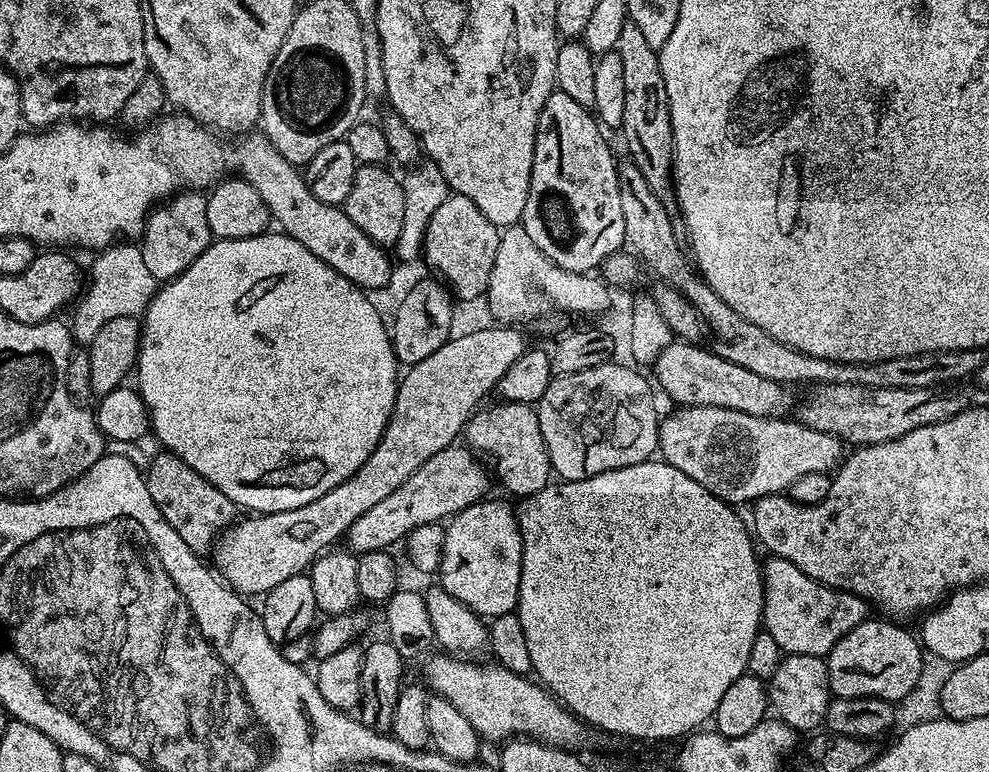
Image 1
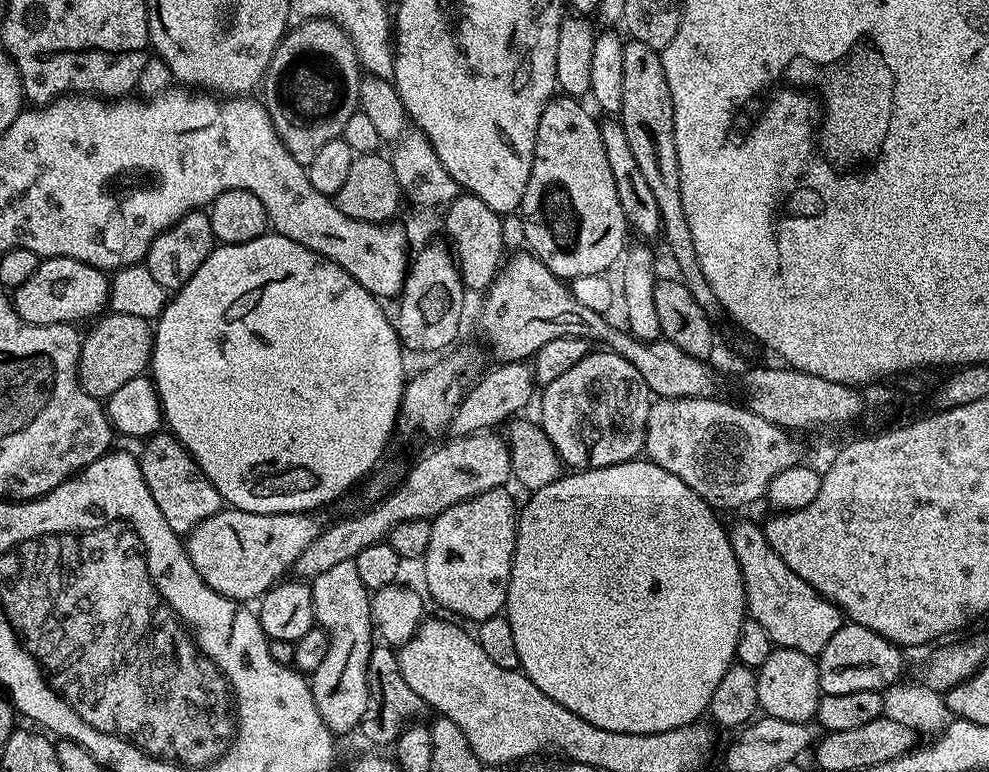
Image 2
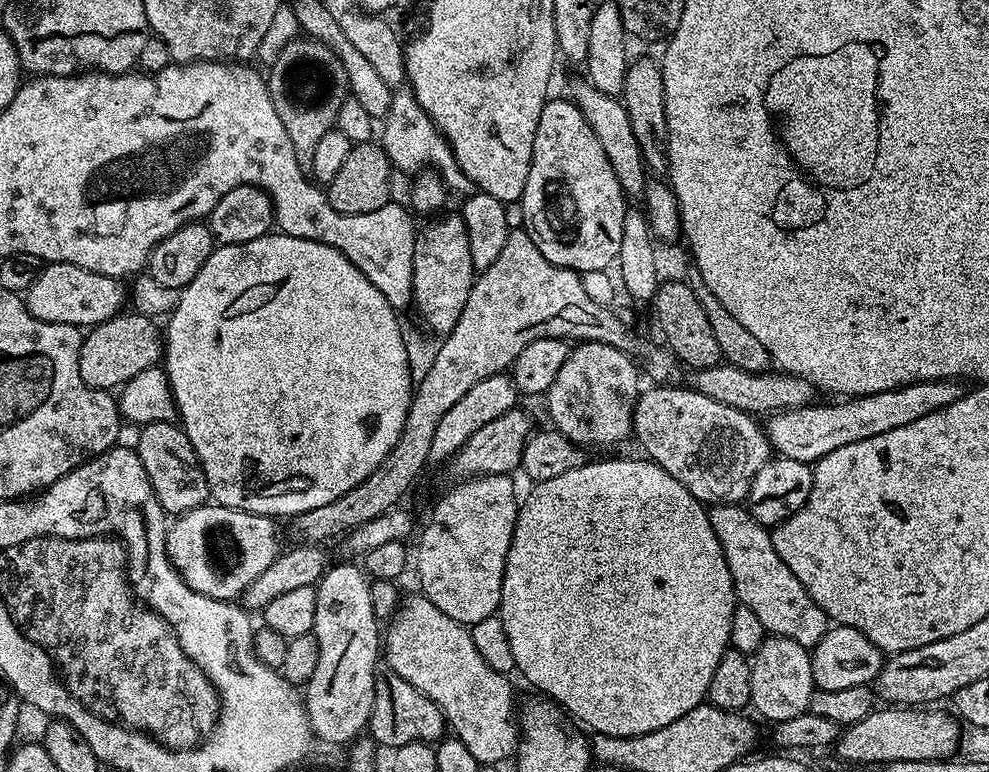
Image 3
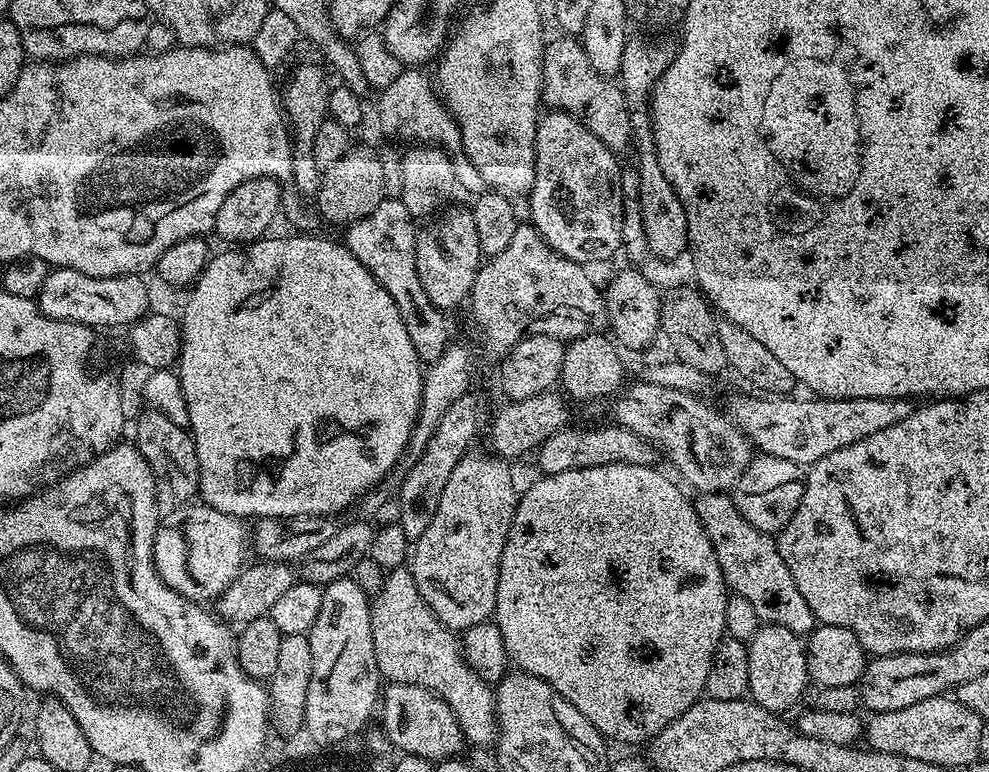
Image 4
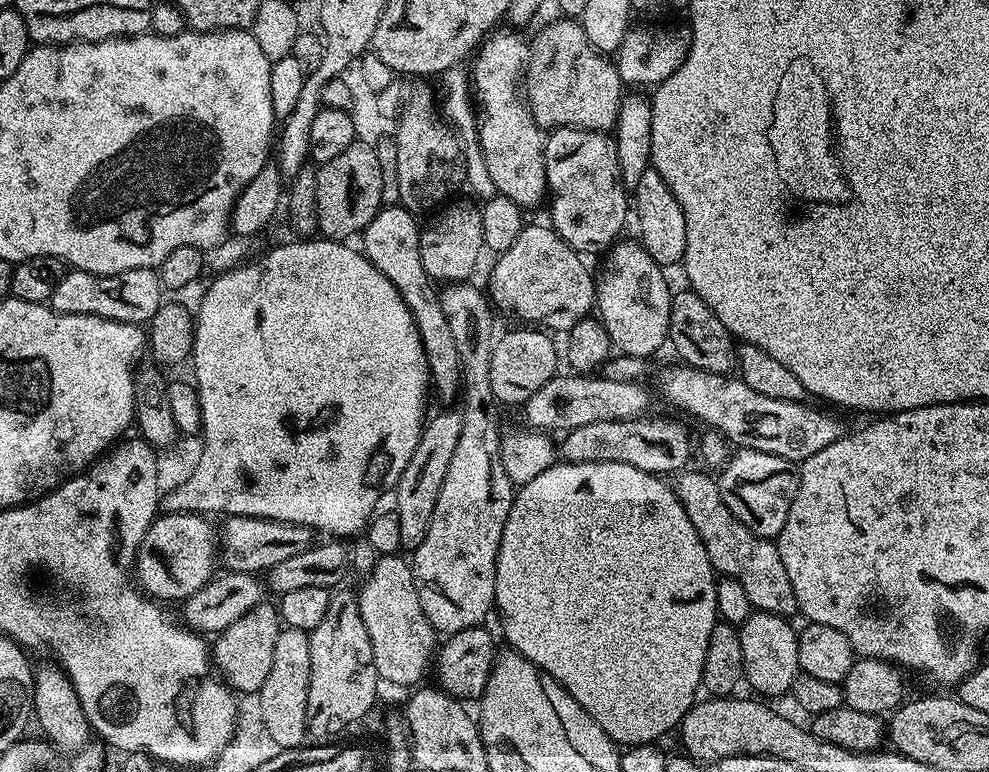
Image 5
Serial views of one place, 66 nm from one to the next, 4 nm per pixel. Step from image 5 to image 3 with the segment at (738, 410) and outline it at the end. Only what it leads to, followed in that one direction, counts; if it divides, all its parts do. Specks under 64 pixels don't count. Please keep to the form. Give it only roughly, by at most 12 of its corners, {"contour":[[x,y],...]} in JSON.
{"contour":[[957,380],[775,411],[768,443],[812,466],[964,396]]}

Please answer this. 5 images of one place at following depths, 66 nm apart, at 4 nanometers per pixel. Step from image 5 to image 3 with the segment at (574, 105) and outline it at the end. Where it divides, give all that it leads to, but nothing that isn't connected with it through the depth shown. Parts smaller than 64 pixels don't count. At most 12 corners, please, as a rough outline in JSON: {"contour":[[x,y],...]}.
{"contour":[[587,82],[570,99],[629,197],[650,178],[623,99]]}

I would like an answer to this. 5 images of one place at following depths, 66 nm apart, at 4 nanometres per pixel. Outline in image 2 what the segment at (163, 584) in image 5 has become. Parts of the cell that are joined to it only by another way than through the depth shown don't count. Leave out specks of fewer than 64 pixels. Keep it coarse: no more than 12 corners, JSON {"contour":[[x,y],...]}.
{"contour":[[228,506],[187,533],[206,586],[252,602],[320,537],[312,512]]}

